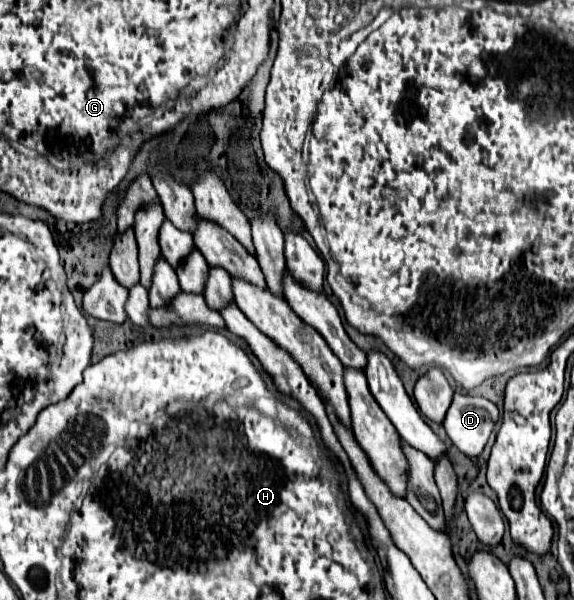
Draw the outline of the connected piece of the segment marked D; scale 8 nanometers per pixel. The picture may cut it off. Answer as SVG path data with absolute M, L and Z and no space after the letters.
M456 392L444 418L444 428L460 452L478 456L488 442L498 416L498 408L490 400Z

